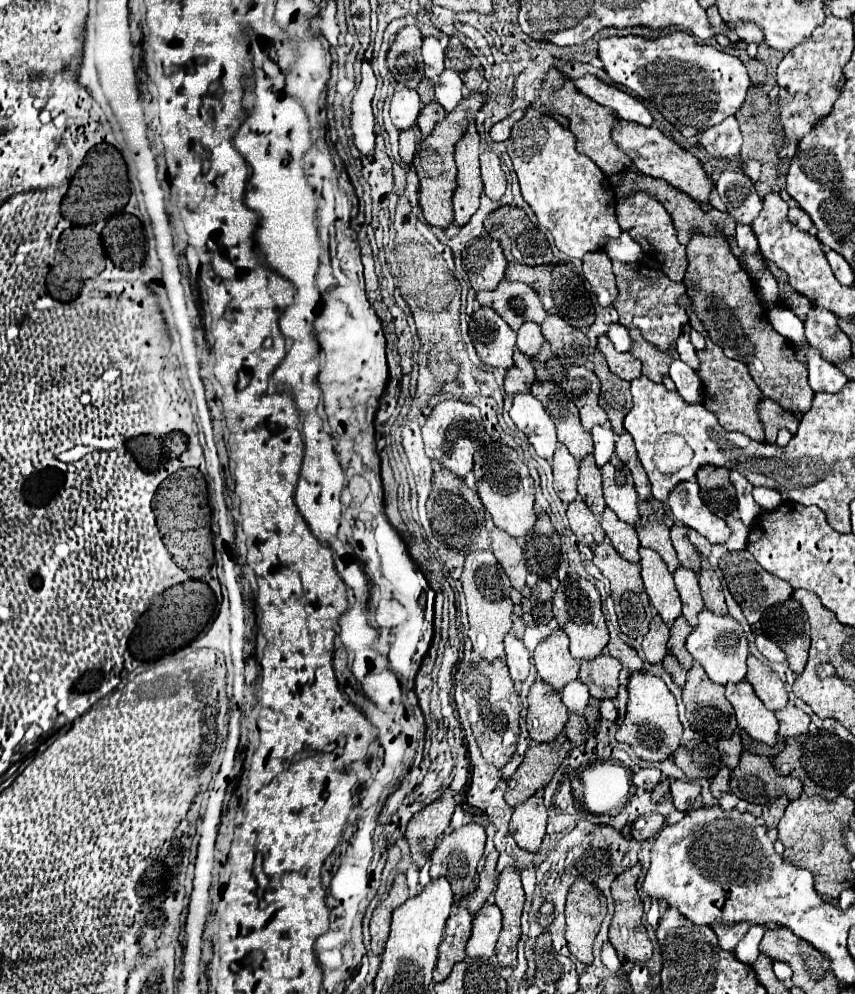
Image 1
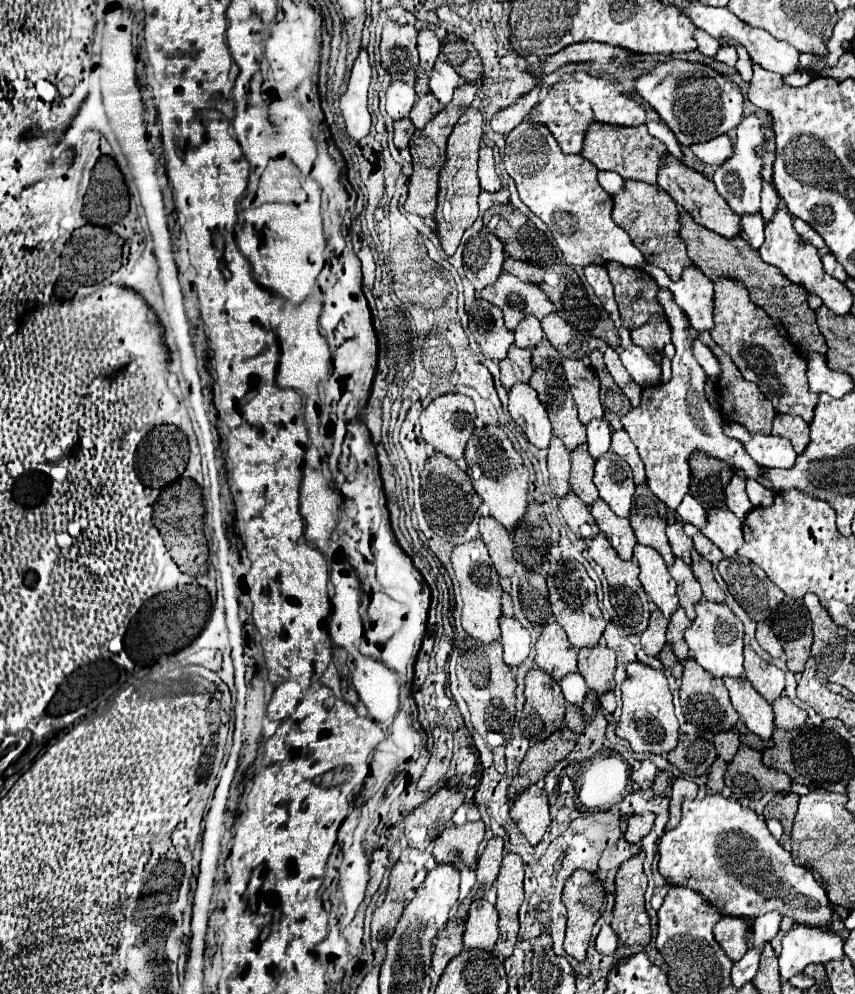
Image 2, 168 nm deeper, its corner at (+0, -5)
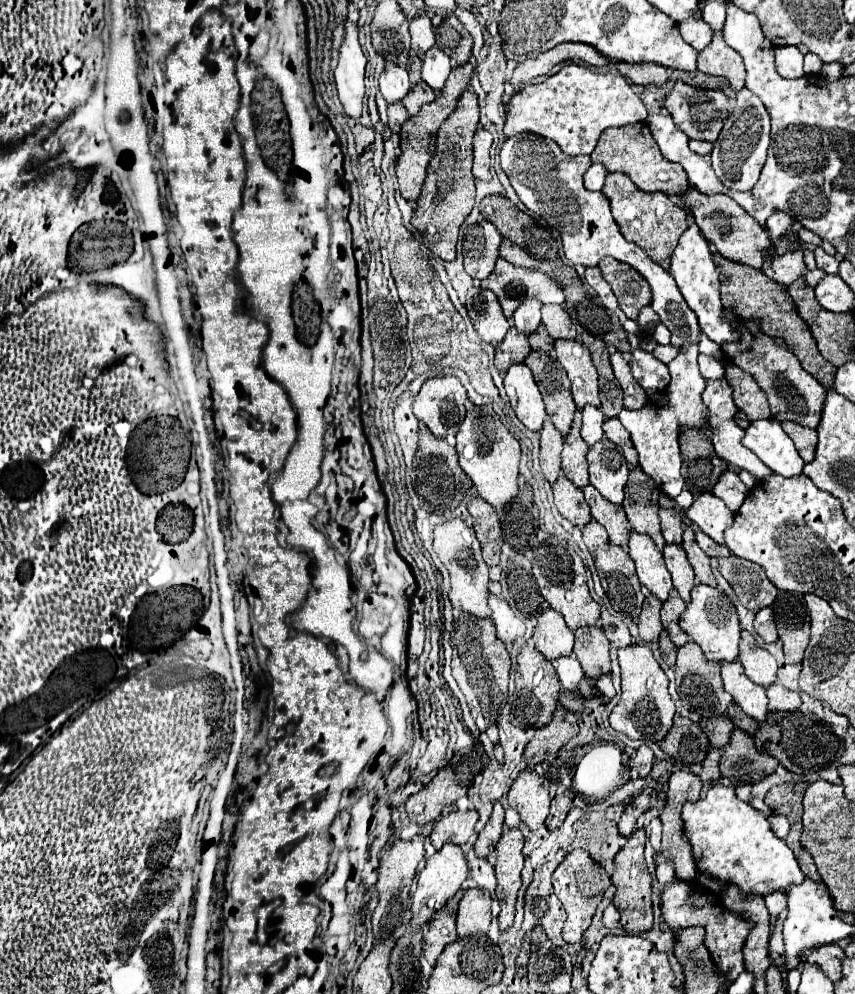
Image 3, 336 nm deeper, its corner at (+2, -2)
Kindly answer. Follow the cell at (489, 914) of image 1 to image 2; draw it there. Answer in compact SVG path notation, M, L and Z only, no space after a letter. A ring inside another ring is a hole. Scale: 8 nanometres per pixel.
M486 899L474 901L468 911L464 947L492 951L498 939L498 911Z

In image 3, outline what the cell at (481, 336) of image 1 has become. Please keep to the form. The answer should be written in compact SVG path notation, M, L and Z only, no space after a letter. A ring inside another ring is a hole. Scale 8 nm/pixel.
M482 288L468 292L466 308L472 318L472 326L480 334L480 338L484 342L496 346L508 332L510 324L508 324L506 316L502 314L502 308L500 308L494 292L482 290Z

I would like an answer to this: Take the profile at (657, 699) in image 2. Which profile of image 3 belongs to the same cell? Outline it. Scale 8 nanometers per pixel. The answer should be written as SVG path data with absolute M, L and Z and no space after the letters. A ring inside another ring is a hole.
M632 644L618 650L618 660L622 668L622 696L610 714L610 726L632 740L660 742L672 726L674 700L668 694L668 676L656 662L650 646Z

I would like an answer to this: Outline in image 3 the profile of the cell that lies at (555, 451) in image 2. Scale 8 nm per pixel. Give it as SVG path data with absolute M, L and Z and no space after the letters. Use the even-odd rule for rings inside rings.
M546 418L540 430L540 468L550 484L556 482L560 474L560 452L562 452L564 438L554 428L554 424Z

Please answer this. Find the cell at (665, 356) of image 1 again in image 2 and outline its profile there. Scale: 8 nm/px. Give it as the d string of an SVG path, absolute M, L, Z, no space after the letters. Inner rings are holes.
M654 315L644 327L634 329L632 333L632 343L642 347L656 365L660 365L660 359L664 359L664 345L672 341L672 333L664 317Z

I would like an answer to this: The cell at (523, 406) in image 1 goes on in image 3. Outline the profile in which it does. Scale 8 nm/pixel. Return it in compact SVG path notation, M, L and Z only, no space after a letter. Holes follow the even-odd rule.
M514 364L504 374L504 388L518 420L528 430L540 430L546 420L542 394L526 364Z

